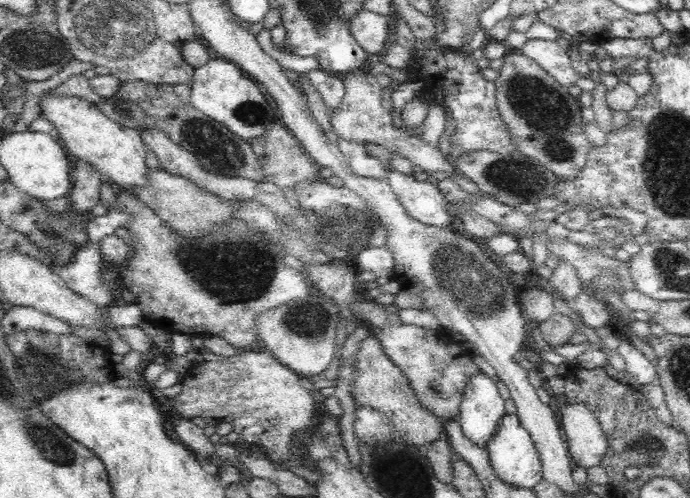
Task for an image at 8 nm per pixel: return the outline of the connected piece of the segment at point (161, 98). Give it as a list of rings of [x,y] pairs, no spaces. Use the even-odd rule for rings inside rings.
[[[144,81],[128,82],[128,84],[120,85],[119,97],[136,102],[142,108],[142,111],[152,118],[152,123],[156,127],[164,130],[178,146],[194,153],[208,171],[228,176],[246,177],[254,181],[266,181],[264,168],[256,159],[250,142],[230,132],[221,122],[214,121],[212,118],[204,116],[198,110],[195,110],[191,106],[191,94],[188,87],[184,85],[146,86]]]

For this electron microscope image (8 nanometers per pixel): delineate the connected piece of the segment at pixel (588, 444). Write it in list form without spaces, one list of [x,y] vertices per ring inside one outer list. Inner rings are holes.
[[[565,402],[558,416],[573,465],[584,470],[600,466],[609,444],[594,413],[584,404]]]

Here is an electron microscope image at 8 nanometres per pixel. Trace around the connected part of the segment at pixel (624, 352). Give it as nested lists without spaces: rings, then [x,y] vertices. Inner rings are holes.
[[[630,339],[620,341],[617,351],[625,360],[625,370],[630,378],[638,380],[642,384],[659,384],[657,370],[652,361],[632,345]]]

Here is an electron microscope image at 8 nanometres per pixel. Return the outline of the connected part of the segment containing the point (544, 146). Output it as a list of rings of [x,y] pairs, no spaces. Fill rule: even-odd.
[[[521,52],[506,53],[504,64],[499,69],[496,82],[497,104],[502,122],[512,131],[512,138],[516,141],[517,152],[534,158],[540,166],[545,166],[553,172],[559,181],[571,180],[578,171],[586,166],[588,149],[591,147],[584,133],[585,123],[582,120],[581,106],[578,98],[569,95],[567,87],[562,86],[550,76],[536,61],[524,56]]]

